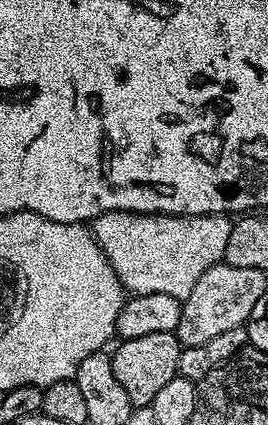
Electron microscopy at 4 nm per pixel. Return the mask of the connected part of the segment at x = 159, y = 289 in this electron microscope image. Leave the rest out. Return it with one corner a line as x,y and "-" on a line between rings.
107,211
91,222
93,238
99,243
103,255
111,263
115,275
121,281
121,288
130,294
171,295
184,299
191,295
199,275
212,265
218,264
227,251
227,239
231,235
233,221
224,213
207,215
171,215
170,213
124,213

